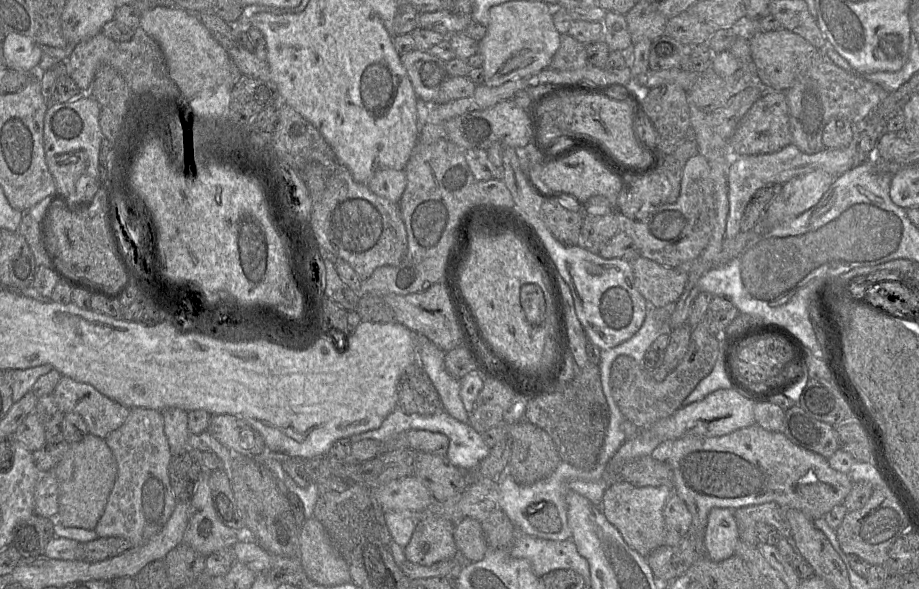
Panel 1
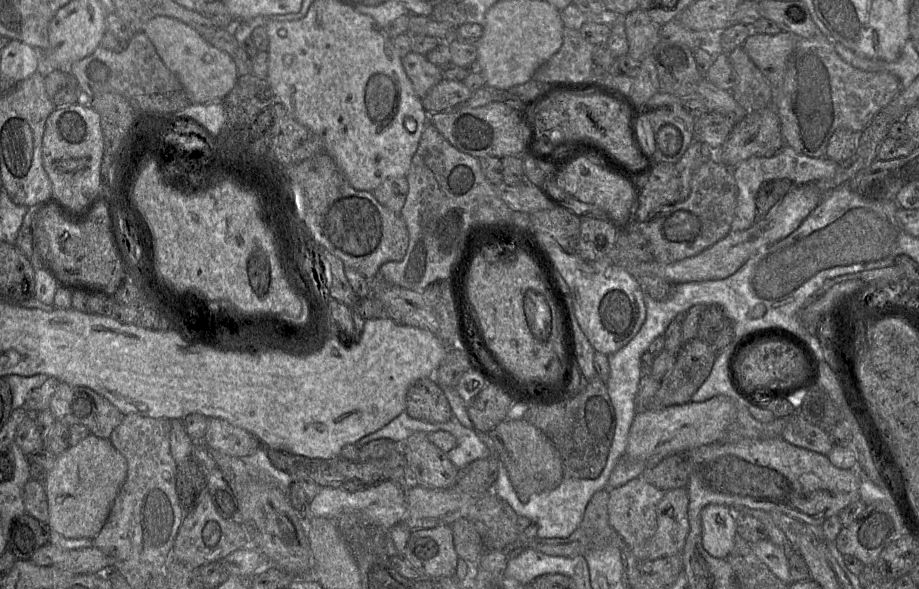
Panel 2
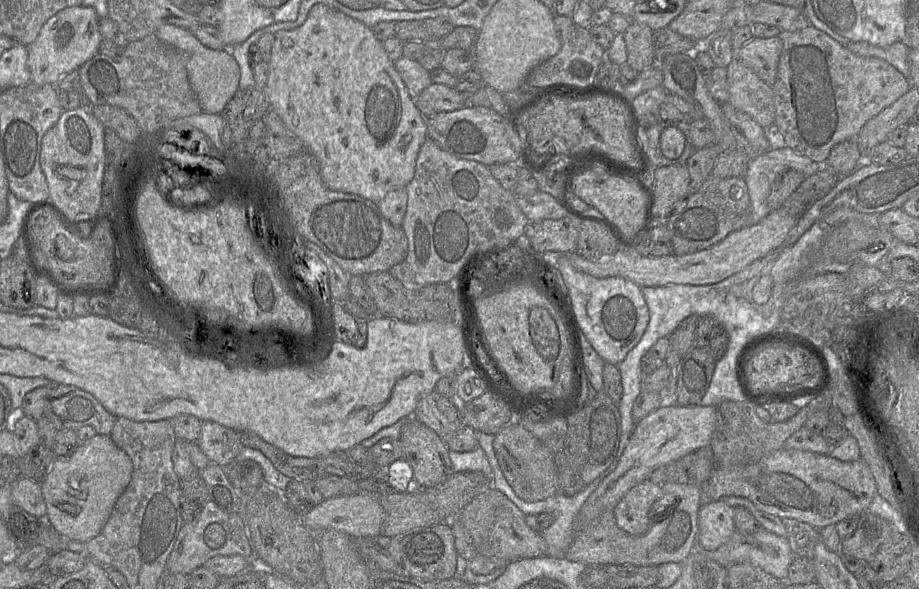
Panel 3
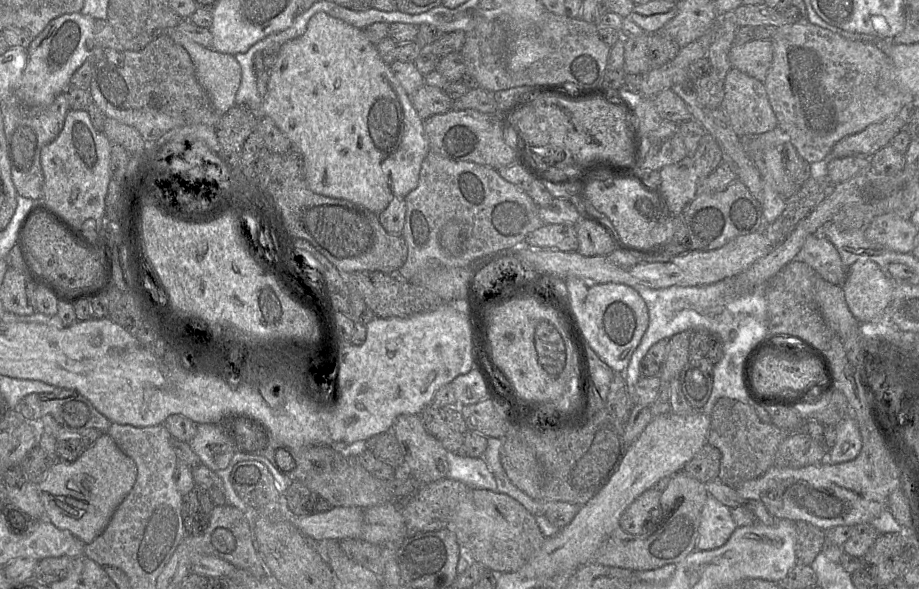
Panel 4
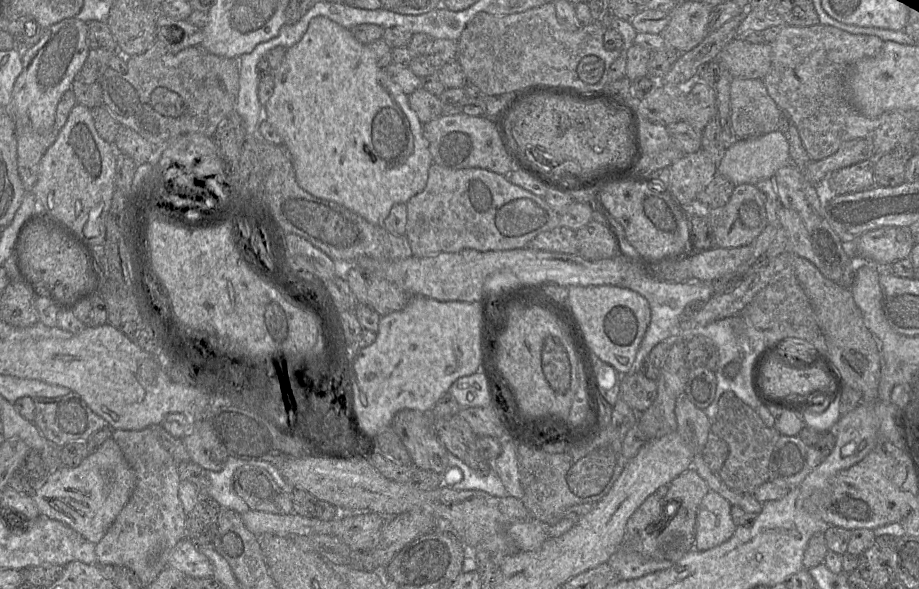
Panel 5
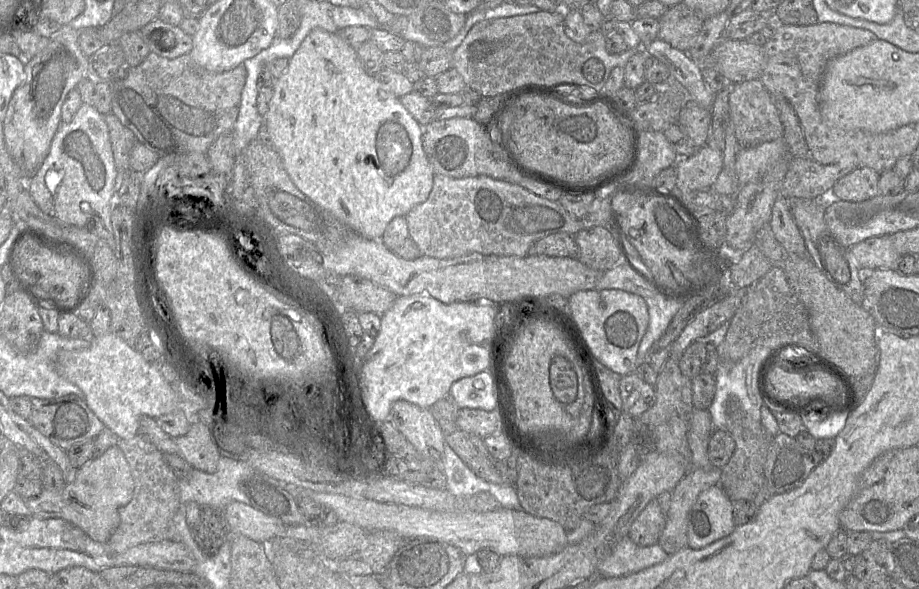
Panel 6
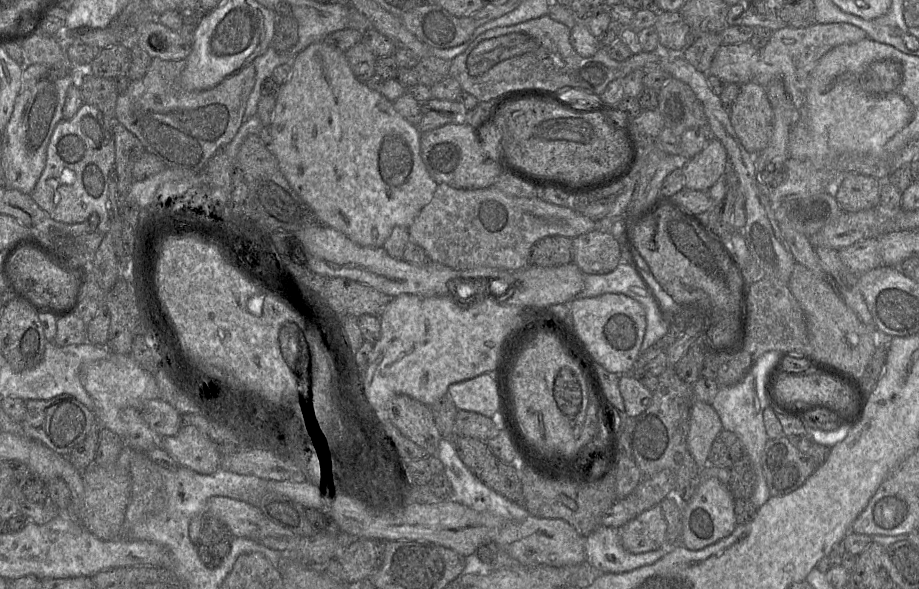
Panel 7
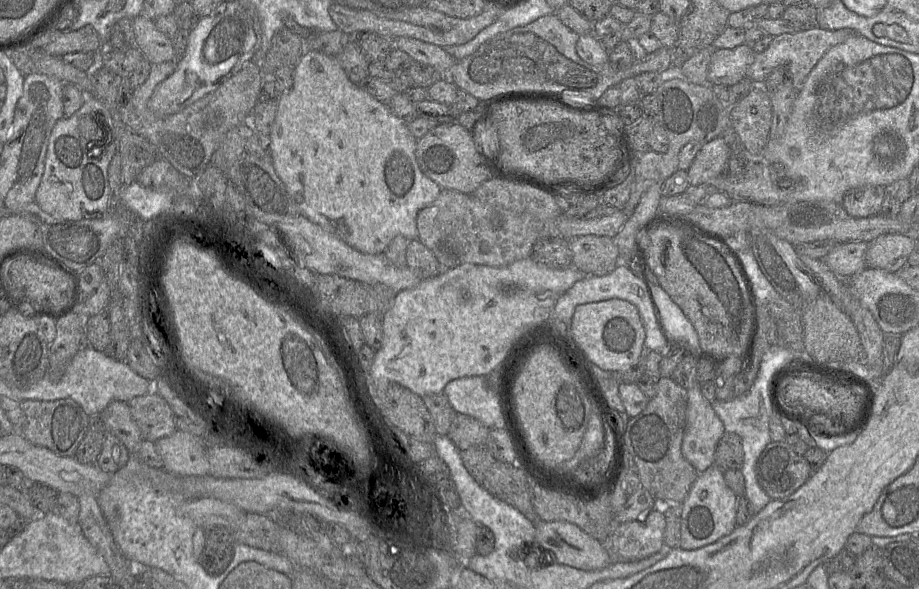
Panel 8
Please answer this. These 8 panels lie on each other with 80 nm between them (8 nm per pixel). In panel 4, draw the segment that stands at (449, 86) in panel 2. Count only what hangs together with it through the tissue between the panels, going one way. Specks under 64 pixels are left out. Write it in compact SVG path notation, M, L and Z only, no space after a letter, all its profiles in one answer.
M423 85L412 96L411 102L419 117L423 120L452 109L453 101L443 89Z

